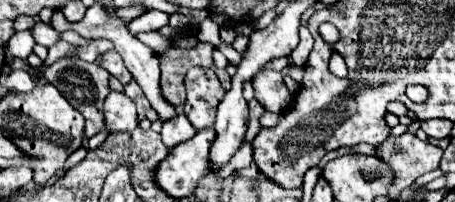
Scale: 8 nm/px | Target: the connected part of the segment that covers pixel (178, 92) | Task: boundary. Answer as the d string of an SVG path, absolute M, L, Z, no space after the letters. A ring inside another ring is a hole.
M196 42L194 48L180 48L178 44L170 44L166 52L158 54L160 60L160 90L168 104L174 104L174 108L180 112L186 102L186 88L184 88L184 76L192 66L206 66L212 68L222 86L230 88L230 76L226 69L218 69L212 62L214 46L208 42Z

